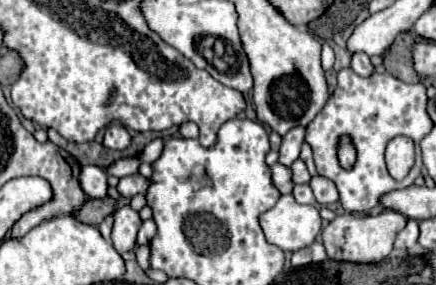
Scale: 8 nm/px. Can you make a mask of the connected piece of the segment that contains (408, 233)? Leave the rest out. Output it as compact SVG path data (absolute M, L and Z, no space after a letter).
M407 222L407 226L397 234L395 248L397 250L417 250L417 238L419 238L419 224L417 222Z

